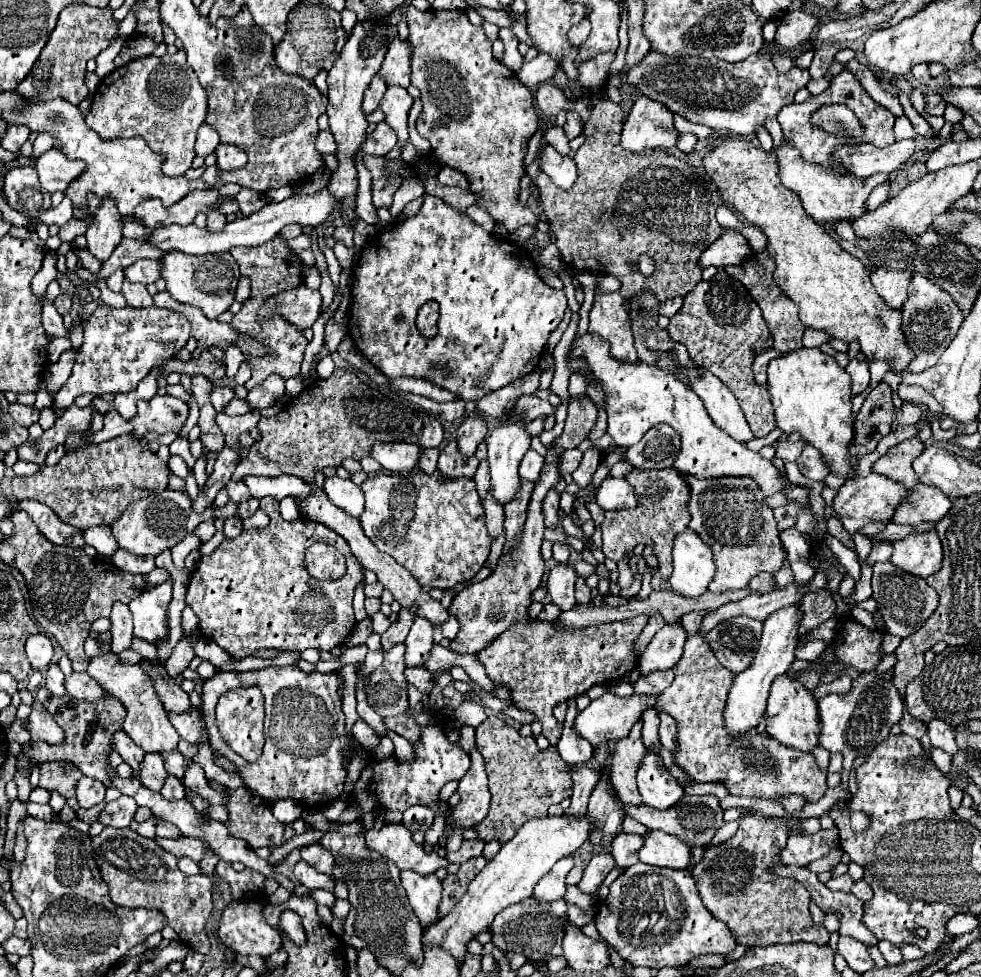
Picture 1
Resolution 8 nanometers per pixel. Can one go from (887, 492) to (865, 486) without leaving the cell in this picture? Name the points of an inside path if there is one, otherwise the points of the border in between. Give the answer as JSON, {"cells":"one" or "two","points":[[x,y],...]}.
{"cells":"one","points":[[876,492]]}

